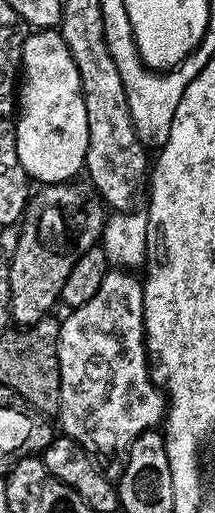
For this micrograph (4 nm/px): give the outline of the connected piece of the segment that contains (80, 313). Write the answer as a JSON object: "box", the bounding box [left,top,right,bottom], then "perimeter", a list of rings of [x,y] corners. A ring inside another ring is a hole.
{"box":[57,270,165,457],"perimeter":[[[108,270],[105,274],[105,282],[101,282],[101,287],[97,290],[97,294],[93,294],[93,298],[89,298],[89,302],[85,302],[85,306],[68,311],[66,313],[67,321],[64,319],[59,326],[59,369],[61,370],[61,398],[59,399],[59,411],[57,419],[63,423],[61,428],[62,435],[69,437],[88,452],[103,456],[119,456],[122,457],[127,449],[131,447],[137,437],[142,432],[154,429],[155,424],[164,419],[165,416],[165,396],[157,387],[151,378],[151,369],[147,366],[147,343],[145,342],[145,334],[143,333],[143,281],[134,271],[131,270]]]}

